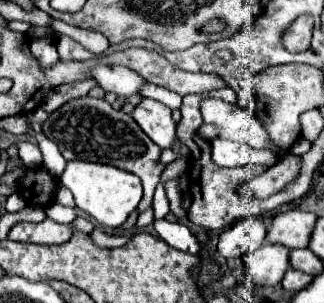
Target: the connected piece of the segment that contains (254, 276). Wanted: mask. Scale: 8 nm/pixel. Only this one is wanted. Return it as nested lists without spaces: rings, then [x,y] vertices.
[[[264,243],[260,249],[242,257],[248,281],[256,287],[268,287],[282,281],[288,269],[288,249],[284,245]]]

